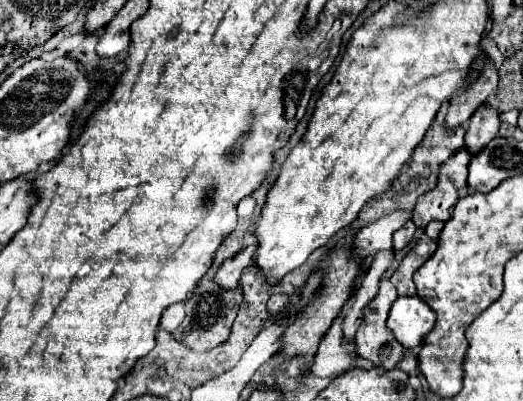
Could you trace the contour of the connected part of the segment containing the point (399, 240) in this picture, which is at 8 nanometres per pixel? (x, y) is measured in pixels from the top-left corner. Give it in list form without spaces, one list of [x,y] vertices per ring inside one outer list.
[[[408,219],[408,221],[404,223],[404,227],[394,233],[394,249],[400,251],[400,249],[408,247],[410,241],[412,241],[412,237],[414,237],[414,233],[416,233],[416,225],[414,225],[412,219]]]

